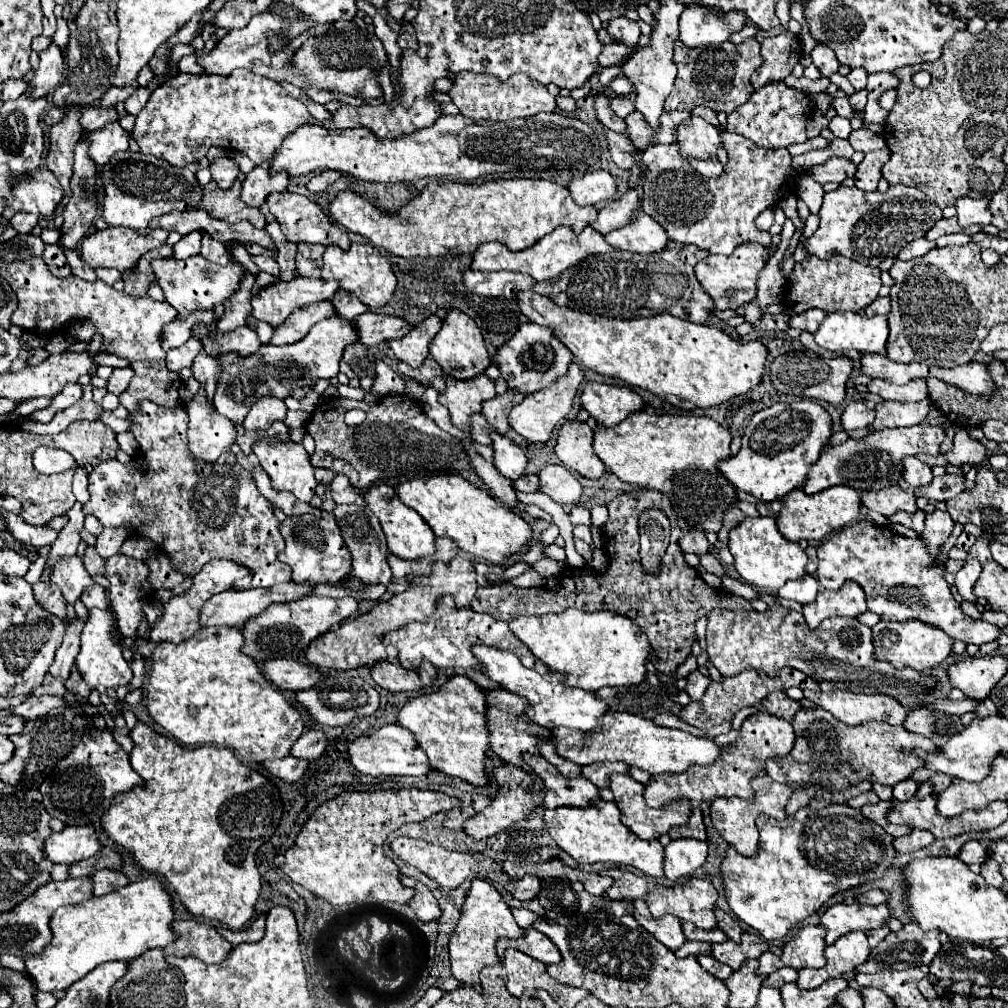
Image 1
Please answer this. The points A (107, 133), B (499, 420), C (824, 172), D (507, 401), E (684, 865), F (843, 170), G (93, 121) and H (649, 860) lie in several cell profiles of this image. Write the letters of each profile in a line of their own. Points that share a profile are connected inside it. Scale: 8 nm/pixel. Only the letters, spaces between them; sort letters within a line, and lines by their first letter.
A
B D
C F
E
G
H

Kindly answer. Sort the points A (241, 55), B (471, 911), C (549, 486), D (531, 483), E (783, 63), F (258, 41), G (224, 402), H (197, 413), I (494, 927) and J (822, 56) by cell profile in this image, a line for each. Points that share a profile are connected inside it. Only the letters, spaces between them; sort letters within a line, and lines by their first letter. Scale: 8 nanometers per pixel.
A F
B I
C
D
E
G
H
J

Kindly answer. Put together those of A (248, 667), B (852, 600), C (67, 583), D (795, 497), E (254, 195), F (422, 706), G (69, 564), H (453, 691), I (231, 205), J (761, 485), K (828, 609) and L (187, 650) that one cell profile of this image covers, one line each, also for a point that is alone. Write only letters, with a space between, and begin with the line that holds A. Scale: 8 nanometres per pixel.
A L
B K
C G
D
E
F H
I
J

